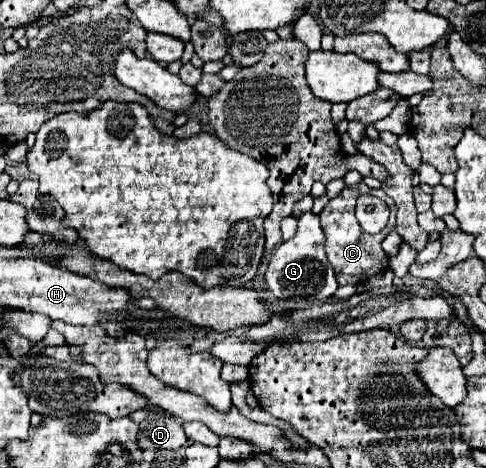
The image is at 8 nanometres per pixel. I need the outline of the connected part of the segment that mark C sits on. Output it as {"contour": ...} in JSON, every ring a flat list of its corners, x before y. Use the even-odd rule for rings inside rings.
{"contour":[[358,183,356,187,346,187,338,197,330,199,324,211,320,213,320,223,326,235,326,255,328,261,334,265,338,285,358,285,388,267,388,257,382,249,384,233,376,233,376,235,364,233,354,217,354,205,358,193,368,193,368,191,370,189,364,183]]}

